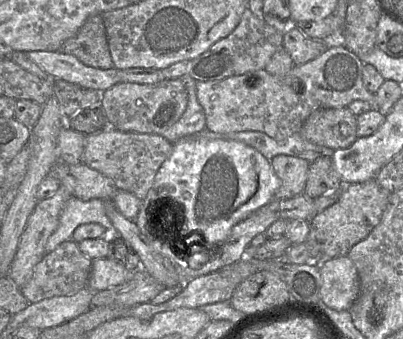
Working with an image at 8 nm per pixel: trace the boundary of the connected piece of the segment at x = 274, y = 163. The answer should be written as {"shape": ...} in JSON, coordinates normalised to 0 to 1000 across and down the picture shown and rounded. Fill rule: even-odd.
{"shape":[[[690,457],[672,472],[672,490],[697,531],[682,590],[722,587],[752,569],[769,490],[764,475],[730,460]]]}

